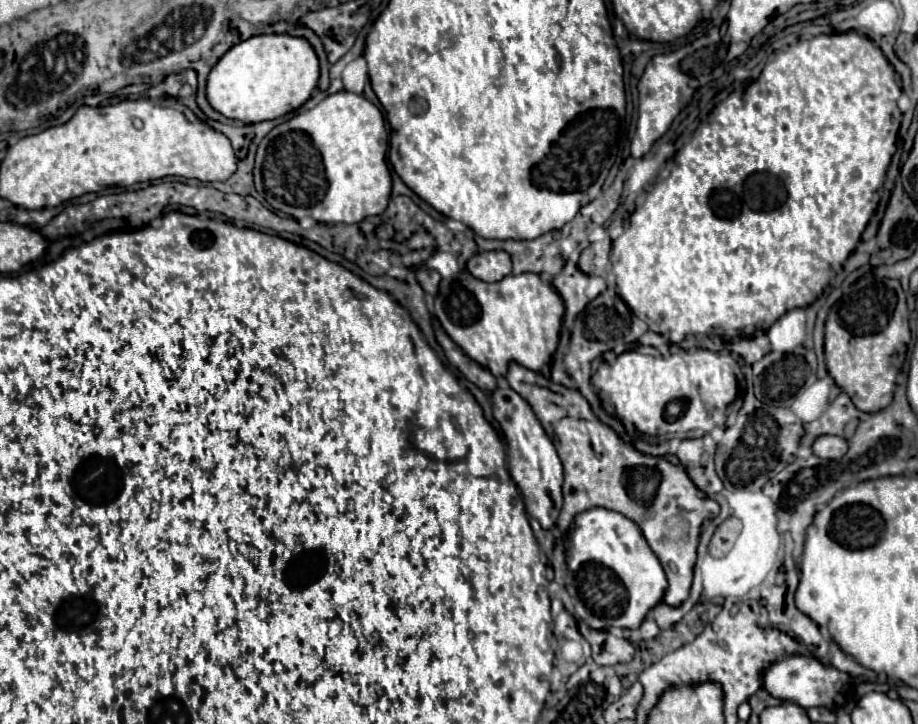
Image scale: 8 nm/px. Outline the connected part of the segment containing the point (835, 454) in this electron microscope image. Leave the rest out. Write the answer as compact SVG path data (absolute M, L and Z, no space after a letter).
M821 436L821 440L813 444L813 454L829 460L839 460L847 450L849 450L849 444L841 436Z

